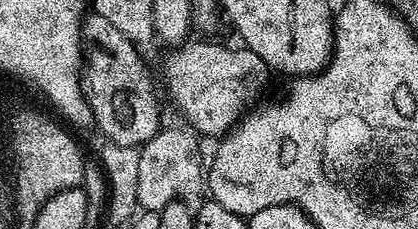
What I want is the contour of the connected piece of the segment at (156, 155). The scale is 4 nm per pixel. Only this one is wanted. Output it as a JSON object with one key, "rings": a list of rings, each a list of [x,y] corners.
{"rings":[[[165,125],[139,151],[137,200],[144,210],[159,212],[163,206],[177,200],[196,204],[201,201],[200,193],[205,193],[206,166],[200,163],[201,139],[191,126],[179,125]]]}

